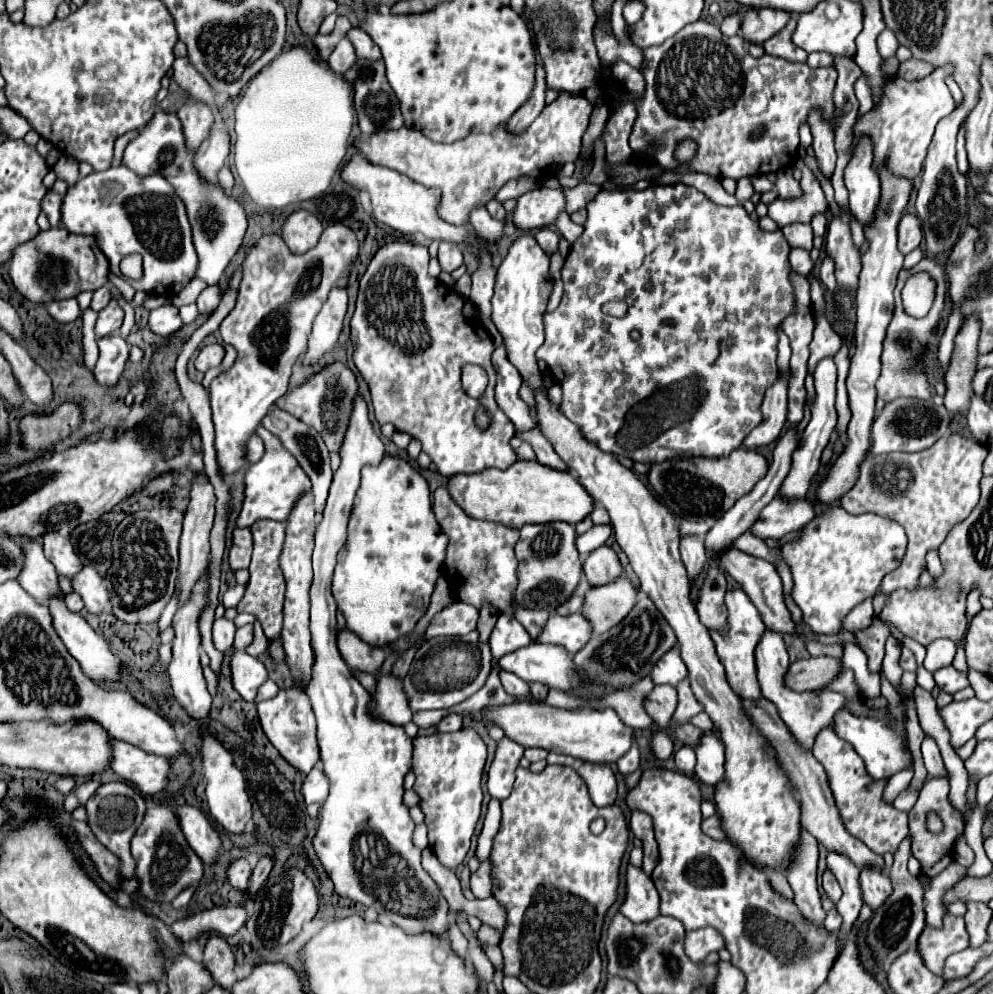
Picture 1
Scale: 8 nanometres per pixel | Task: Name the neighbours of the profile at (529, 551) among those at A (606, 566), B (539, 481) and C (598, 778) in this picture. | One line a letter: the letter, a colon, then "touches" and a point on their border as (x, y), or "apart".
A: touches (582, 569)
B: touches (548, 522)
C: apart

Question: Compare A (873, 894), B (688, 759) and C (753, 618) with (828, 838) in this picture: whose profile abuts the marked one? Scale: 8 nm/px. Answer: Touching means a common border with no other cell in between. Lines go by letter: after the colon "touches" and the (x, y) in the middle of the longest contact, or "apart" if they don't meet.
A: touches (874, 866)
B: apart
C: touches (752, 699)

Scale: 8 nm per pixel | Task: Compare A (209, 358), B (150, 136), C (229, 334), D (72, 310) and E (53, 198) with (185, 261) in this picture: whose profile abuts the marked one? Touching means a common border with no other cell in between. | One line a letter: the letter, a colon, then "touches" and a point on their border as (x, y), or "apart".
A: apart
B: touches (180, 198)
C: apart
D: apart
E: touches (60, 211)

